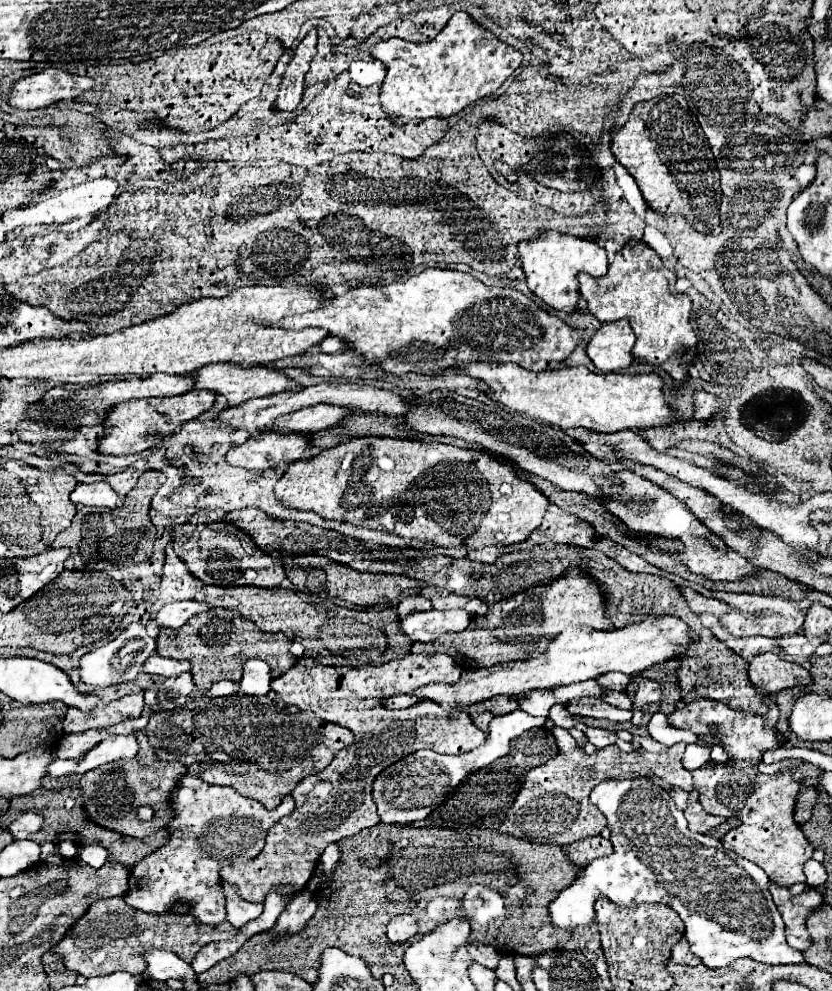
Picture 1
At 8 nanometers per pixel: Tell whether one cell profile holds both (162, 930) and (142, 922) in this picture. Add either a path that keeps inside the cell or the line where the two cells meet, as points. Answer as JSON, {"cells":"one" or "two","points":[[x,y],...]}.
{"cells":"one","points":[[152,927]]}

